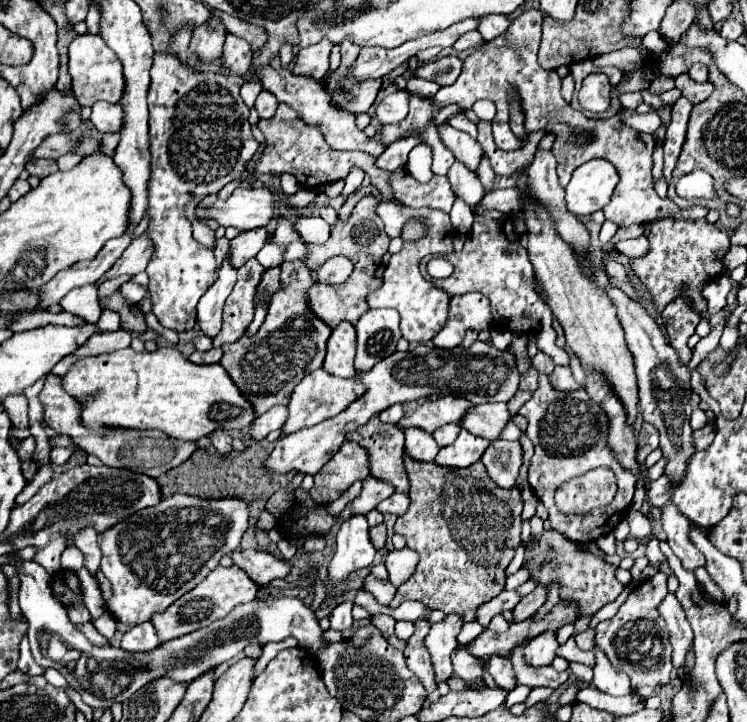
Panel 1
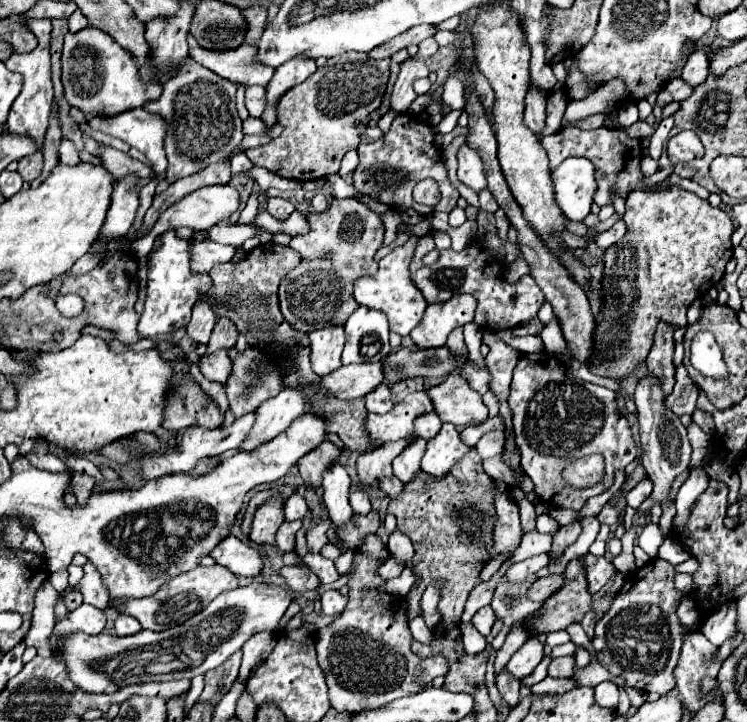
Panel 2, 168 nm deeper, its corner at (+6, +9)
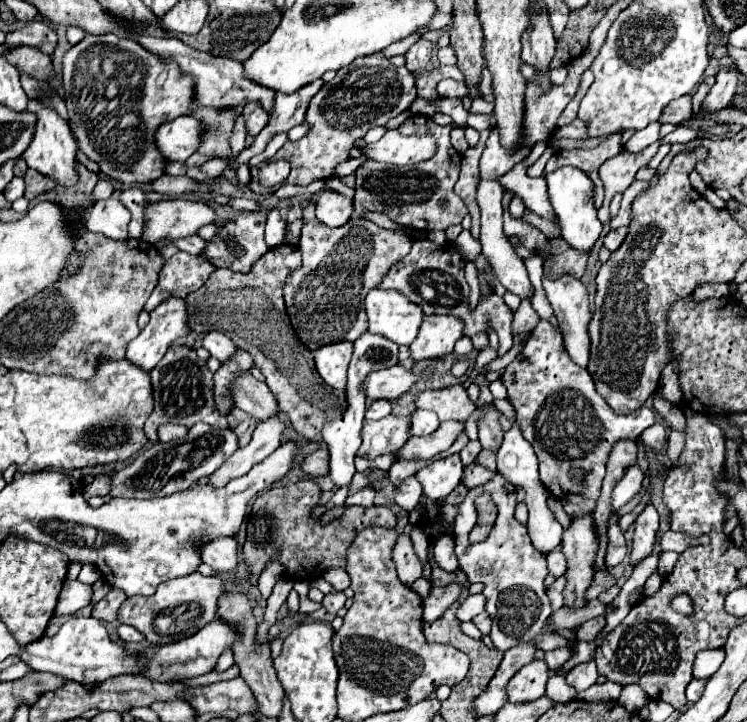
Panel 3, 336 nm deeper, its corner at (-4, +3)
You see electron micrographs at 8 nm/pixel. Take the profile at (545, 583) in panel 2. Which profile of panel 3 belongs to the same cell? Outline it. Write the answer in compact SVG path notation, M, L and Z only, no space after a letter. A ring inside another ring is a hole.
M596 572L594 578L592 578L592 584L590 584L588 590L586 590L586 596L584 596L584 598L594 600L602 590L606 590L606 588L610 588L610 586L614 586L614 584L616 584L616 580L614 580L608 572Z

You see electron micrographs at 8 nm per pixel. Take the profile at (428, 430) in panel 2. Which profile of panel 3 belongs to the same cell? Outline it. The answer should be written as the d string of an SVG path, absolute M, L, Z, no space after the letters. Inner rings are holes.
M416 410L412 416L412 436L428 436L440 426L438 416L430 410Z

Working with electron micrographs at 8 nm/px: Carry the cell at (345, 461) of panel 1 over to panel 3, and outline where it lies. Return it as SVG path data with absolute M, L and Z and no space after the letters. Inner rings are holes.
M320 448L320 450L304 456L302 470L306 472L306 476L310 476L314 480L326 476L328 470L330 470L330 454L328 454L328 450L326 448Z

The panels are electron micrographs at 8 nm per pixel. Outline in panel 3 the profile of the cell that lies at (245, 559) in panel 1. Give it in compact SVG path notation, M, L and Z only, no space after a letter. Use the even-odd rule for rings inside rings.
M218 538L202 546L204 564L212 566L216 572L234 572L238 568L238 548L236 538Z

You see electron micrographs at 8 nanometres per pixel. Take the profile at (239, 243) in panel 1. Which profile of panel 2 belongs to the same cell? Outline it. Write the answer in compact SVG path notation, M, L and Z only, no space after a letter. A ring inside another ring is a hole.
M210 240L192 244L190 252L192 252L192 272L200 272L200 274L210 272L218 264L230 262L232 256L236 254L234 246L224 246Z

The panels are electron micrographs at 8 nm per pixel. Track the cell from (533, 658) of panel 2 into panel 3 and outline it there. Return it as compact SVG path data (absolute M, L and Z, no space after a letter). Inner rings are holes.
M534 660L524 666L508 682L508 700L510 702L530 702L544 696L550 670L544 660Z

